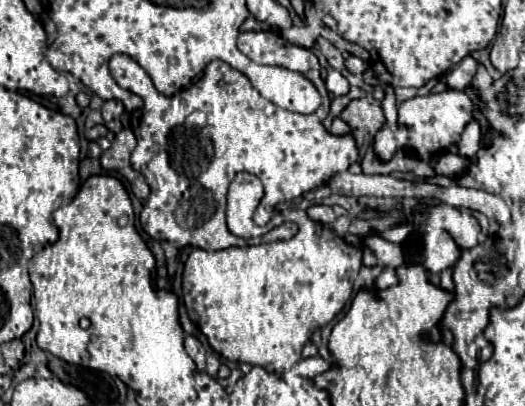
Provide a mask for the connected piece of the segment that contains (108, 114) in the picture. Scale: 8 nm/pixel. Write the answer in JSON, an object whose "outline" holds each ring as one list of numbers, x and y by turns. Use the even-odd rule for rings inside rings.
{"outline":[[105,101,103,109,101,109,101,115,105,121,111,121,111,119,119,119,119,115,123,113,123,105,117,103,117,101]]}

